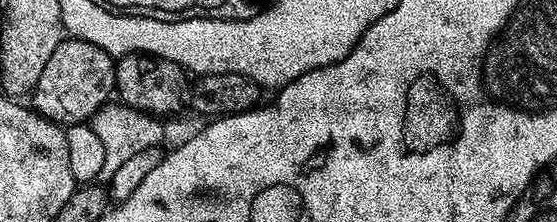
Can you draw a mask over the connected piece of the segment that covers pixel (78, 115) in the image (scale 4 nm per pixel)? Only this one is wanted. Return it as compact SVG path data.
M63 38L56 45L55 52L48 58L48 63L40 73L32 92L33 110L50 119L53 123L82 123L93 119L101 107L111 102L115 94L114 65L115 56L104 53L100 45L92 45L83 39Z

